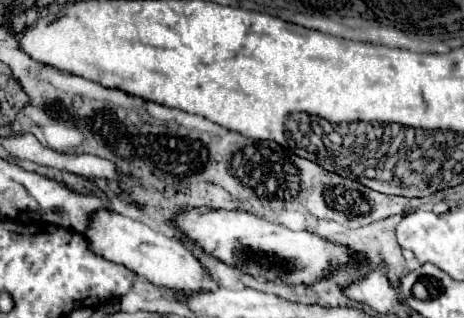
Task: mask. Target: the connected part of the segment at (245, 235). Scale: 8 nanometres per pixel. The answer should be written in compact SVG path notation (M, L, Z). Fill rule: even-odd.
M197 208L175 216L177 226L201 248L205 248L215 258L237 266L251 276L263 276L273 282L285 284L313 284L327 270L337 266L349 266L349 250L345 246L329 244L317 234L305 230L289 230L285 226L273 224L257 214L249 212L227 212Z

